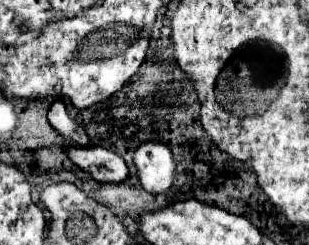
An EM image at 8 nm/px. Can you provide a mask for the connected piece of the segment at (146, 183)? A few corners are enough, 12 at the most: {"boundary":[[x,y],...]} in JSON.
{"boundary":[[146,142],[134,152],[140,184],[166,194],[176,162],[166,144]]}

